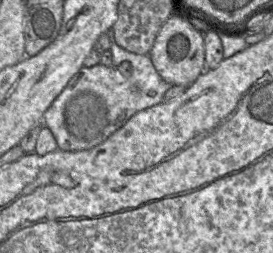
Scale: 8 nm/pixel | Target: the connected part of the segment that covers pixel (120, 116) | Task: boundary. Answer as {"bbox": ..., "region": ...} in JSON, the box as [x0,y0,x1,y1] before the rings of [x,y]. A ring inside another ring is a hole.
{"bbox":[43,41,172,151],"region":[[[115,41],[111,44],[110,52],[114,67],[100,64],[94,67],[83,66],[44,113],[43,126],[52,132],[59,150],[85,151],[102,144],[136,113],[163,102],[164,94],[172,86],[159,75],[149,55],[128,52]],[[124,61],[129,62],[132,66],[133,73],[130,79],[123,77],[117,70],[117,66]]]}

